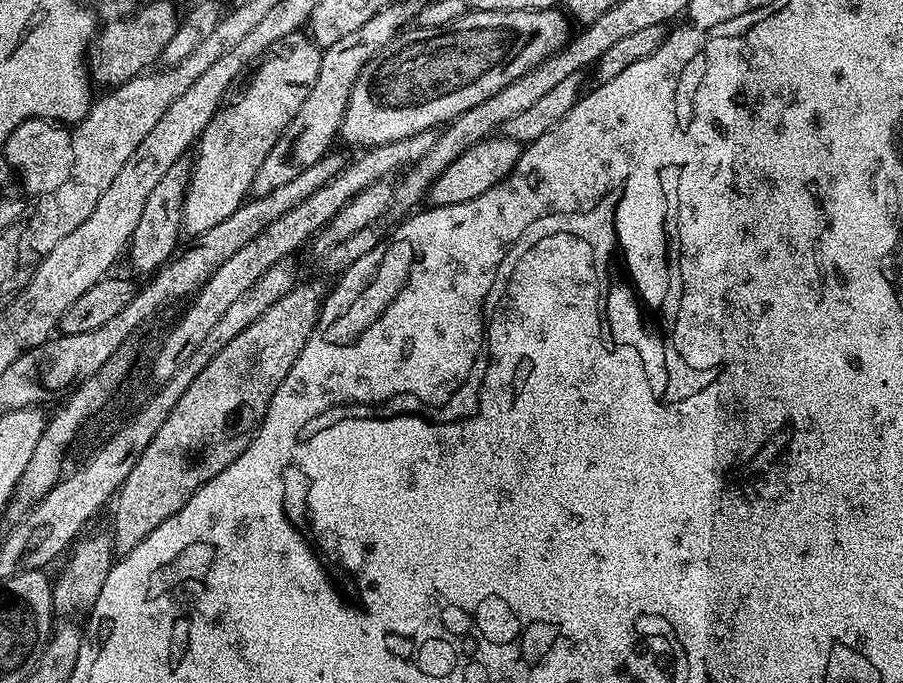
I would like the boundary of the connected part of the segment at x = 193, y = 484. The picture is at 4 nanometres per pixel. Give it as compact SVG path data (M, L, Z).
M297 283L285 296L278 298L274 306L270 306L270 310L266 310L266 314L262 314L258 322L250 322L250 326L246 326L246 330L242 330L238 338L232 339L219 354L214 354L214 362L210 362L210 366L206 366L206 370L202 370L202 374L198 374L198 378L190 382L186 394L178 398L178 406L170 410L170 418L162 422L162 430L158 430L150 446L142 450L142 458L138 458L134 470L130 470L126 482L114 497L116 509L112 512L110 531L112 546L117 553L134 550L134 546L138 546L142 538L158 530L158 526L162 526L166 518L178 514L178 510L186 506L188 499L203 484L222 474L222 470L226 470L230 462L243 454L263 422L278 386L282 386L286 374L290 374L290 366L294 366L298 354L302 354L302 346L306 346L310 334L316 329L325 299L326 288L322 285Z

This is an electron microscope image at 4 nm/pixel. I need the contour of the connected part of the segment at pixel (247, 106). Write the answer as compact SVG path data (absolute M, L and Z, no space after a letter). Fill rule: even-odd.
M297 34L289 36L287 40L281 40L259 61L256 73L248 84L248 89L237 98L236 101L225 103L216 111L216 116L210 118L206 130L200 135L195 145L192 177L186 190L186 198L182 206L181 225L189 237L201 236L210 226L218 226L218 222L226 222L234 210L238 210L246 197L252 191L254 174L258 174L258 166L266 162L266 154L274 147L274 142L290 126L290 118L298 114L298 106L306 94L310 94L310 86L318 79L318 66L320 65L321 49L307 35Z

